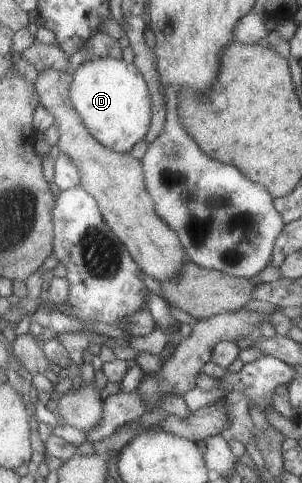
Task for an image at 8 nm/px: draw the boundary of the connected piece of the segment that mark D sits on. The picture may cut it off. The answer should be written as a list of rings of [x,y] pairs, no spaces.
[[[98,58],[97,60],[84,61],[74,71],[73,76],[71,97],[90,133],[93,133],[93,136],[108,149],[129,154],[136,143],[145,139],[153,120],[153,97],[149,82],[146,81],[144,74],[138,69],[134,61],[126,63],[124,59]]]

